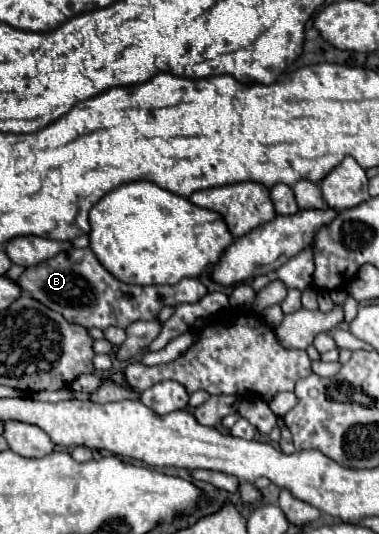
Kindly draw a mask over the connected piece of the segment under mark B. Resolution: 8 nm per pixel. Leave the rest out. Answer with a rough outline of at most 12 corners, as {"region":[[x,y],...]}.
{"region":[[90,248],[28,266],[18,286],[68,322],[128,328],[198,302],[174,286],[116,280]]}

